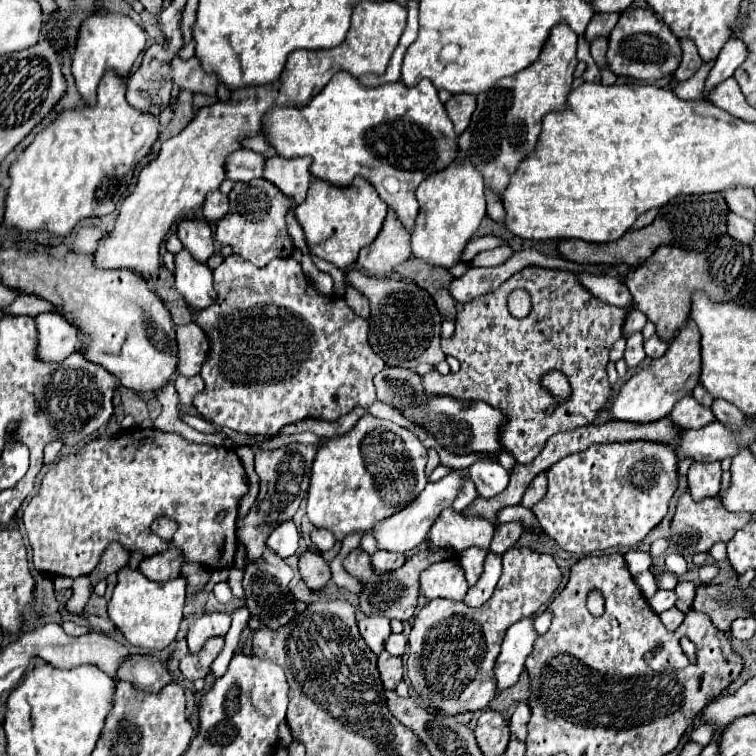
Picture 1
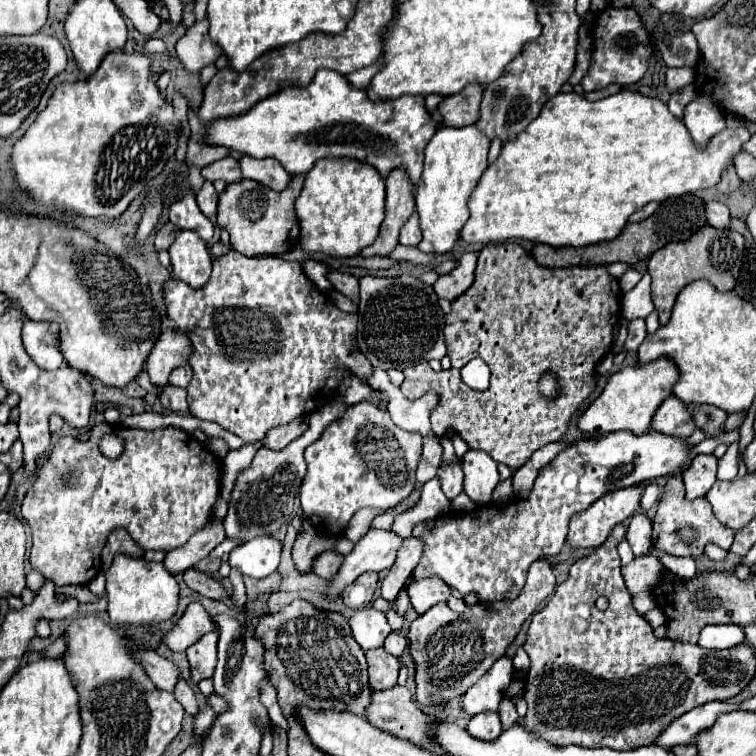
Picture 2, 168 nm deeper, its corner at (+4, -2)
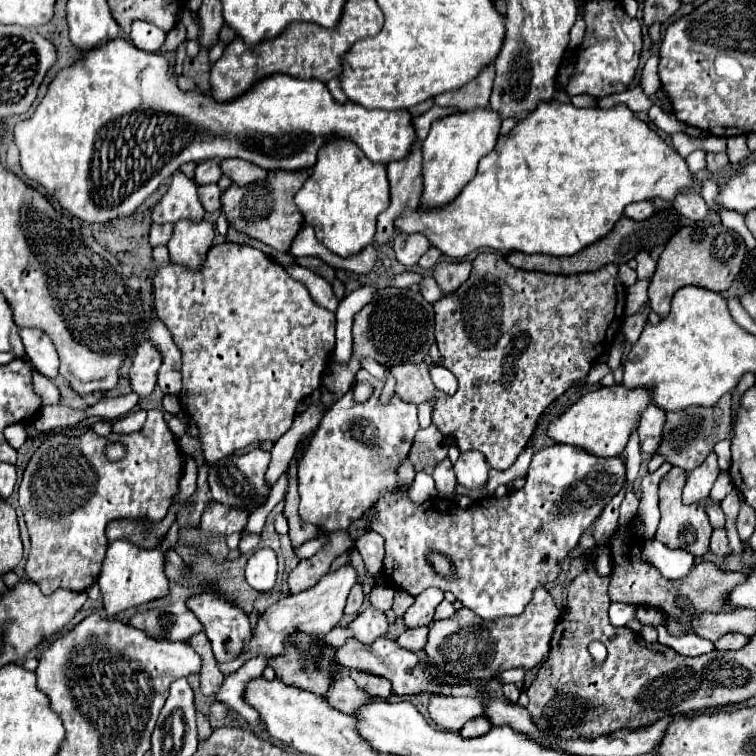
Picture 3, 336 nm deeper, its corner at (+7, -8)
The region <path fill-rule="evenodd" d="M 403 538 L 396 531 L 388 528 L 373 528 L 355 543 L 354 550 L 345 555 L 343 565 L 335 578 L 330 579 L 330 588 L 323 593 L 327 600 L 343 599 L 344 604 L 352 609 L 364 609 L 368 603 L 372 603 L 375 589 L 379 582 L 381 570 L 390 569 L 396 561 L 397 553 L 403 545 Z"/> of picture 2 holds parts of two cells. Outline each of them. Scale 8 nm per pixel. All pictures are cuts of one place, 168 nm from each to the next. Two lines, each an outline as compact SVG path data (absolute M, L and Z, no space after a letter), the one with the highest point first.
M373 528L355 543L354 550L345 555L343 565L335 578L330 579L330 588L323 593L327 600L341 596L343 589L364 572L381 572L390 569L403 545L403 538L388 528Z
M364 572L364 574L357 577L355 582L343 589L340 598L343 599L344 604L349 608L364 609L368 603L372 603L378 582L378 572Z

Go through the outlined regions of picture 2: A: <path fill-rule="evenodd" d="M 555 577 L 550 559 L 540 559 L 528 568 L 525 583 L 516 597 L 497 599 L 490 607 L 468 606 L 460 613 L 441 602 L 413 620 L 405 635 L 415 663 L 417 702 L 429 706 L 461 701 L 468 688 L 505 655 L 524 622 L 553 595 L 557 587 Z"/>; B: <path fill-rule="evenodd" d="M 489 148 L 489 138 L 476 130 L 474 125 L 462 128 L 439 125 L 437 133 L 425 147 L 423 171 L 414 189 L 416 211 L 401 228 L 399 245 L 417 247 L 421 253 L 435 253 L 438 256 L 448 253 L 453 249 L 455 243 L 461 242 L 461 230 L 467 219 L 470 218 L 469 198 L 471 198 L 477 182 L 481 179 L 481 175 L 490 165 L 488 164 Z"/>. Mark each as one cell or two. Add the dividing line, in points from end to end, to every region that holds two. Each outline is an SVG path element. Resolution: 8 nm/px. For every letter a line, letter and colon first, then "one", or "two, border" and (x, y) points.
A: one
B: two, border (416, 210), (421, 231), (421, 238), (417, 246)

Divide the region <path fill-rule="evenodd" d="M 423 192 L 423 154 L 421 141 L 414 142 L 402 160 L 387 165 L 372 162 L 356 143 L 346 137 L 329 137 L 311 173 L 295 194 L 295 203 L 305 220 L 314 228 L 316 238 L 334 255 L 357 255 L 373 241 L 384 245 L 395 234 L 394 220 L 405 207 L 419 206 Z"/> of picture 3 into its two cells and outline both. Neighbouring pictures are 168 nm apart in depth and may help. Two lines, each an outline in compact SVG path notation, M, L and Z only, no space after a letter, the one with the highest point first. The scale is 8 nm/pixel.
M329 137L311 173L295 194L295 203L305 220L314 228L316 238L334 255L347 258L371 245L377 218L390 204L391 192L387 165L372 162L356 143L346 137Z
M421 141L414 142L410 153L402 160L387 164L390 182L391 201L377 218L373 241L384 245L395 234L394 220L402 214L405 207L419 206L423 192L423 154Z

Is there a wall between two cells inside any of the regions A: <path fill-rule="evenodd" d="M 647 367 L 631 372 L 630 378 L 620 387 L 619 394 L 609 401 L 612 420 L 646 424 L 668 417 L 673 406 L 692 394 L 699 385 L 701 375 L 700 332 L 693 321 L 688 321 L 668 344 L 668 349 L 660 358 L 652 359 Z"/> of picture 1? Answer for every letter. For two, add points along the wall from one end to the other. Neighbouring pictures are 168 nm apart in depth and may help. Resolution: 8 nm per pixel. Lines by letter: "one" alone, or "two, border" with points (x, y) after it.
A: one

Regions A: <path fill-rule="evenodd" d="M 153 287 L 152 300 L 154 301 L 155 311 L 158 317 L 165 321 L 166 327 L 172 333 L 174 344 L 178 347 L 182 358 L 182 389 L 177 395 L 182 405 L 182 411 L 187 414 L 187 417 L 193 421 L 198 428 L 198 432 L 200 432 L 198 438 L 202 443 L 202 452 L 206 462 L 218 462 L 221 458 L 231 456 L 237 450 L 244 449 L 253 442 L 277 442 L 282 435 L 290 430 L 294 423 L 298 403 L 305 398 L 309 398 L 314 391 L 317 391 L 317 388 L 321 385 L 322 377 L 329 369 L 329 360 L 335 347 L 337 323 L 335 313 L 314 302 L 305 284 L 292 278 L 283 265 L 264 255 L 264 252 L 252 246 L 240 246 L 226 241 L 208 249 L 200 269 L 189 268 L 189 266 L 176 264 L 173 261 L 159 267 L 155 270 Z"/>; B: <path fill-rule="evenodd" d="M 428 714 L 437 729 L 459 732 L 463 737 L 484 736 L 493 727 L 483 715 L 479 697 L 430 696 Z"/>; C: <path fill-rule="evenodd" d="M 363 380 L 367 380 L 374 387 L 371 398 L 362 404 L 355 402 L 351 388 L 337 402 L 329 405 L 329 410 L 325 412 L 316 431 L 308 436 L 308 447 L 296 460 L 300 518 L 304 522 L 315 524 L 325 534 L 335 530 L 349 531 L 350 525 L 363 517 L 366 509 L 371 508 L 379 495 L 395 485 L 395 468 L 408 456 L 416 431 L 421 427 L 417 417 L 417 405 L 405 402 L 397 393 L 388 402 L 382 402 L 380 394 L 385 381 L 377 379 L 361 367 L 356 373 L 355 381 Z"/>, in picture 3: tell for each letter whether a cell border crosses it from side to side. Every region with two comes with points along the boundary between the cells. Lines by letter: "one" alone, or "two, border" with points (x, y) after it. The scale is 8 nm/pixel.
A: one
B: two, border (482, 715), (466, 721), (459, 731)
C: one

